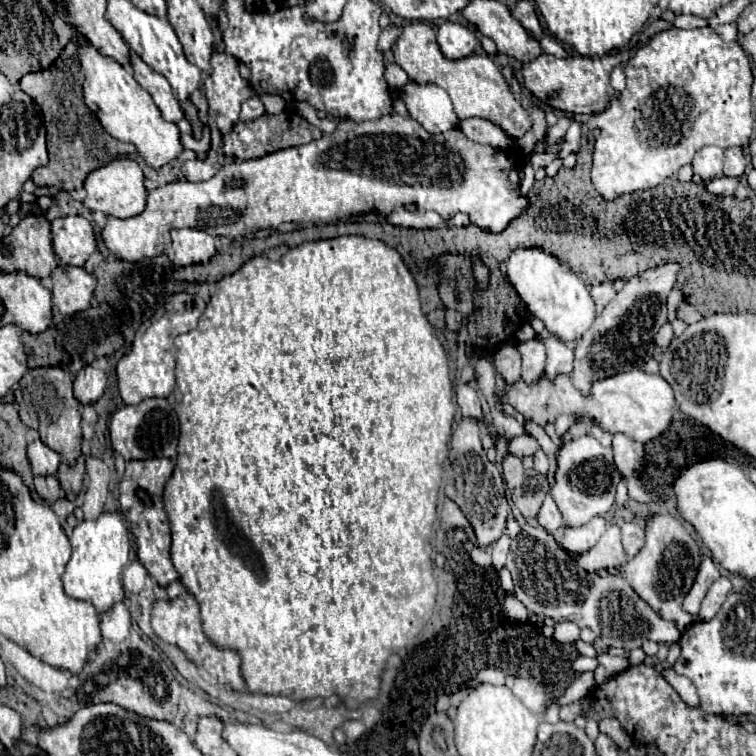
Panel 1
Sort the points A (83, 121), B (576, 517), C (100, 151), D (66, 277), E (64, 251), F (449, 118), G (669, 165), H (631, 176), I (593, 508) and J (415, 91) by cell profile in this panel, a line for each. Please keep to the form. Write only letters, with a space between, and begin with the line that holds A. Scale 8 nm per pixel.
A C
B I
D
E
F J
G H

